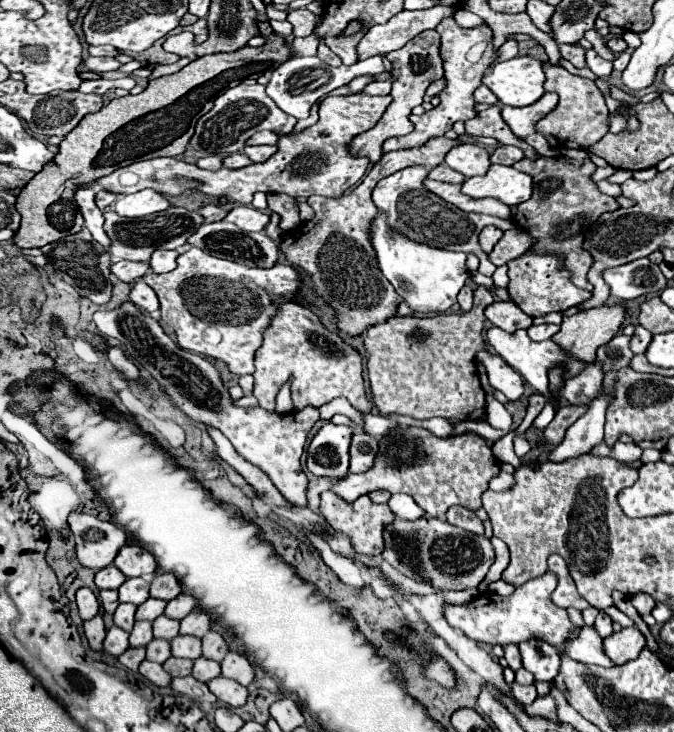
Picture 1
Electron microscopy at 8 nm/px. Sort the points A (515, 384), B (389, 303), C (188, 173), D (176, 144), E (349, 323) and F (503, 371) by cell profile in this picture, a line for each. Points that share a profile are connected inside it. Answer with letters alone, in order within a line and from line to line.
A F
B E
C
D

